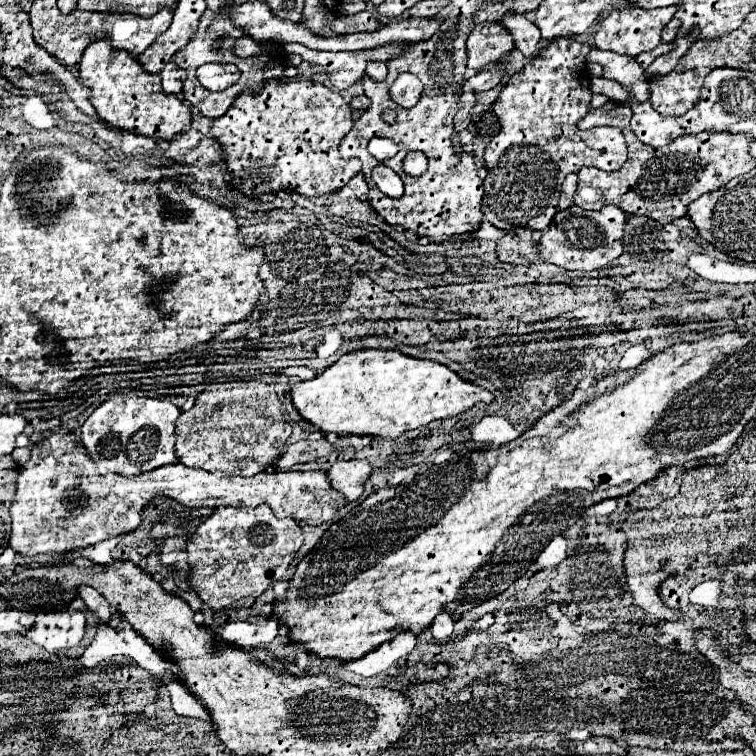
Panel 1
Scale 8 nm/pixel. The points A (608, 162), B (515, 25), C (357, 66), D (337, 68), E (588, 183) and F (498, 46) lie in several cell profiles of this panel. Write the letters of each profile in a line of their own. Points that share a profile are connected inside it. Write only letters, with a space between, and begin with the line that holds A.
A
B
C D
E
F

